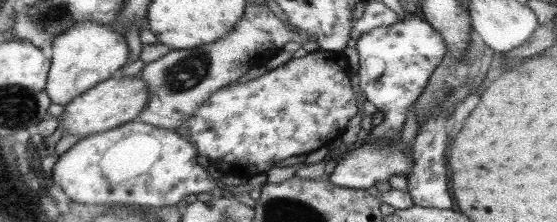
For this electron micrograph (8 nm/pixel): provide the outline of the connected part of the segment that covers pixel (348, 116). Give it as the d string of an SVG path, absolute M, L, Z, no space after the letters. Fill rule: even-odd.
M319 48L304 57L290 59L256 79L220 88L186 121L197 154L206 157L226 177L234 176L249 182L262 179L277 161L328 147L344 134L348 122L359 115L356 95L350 85L353 71L344 52Z

